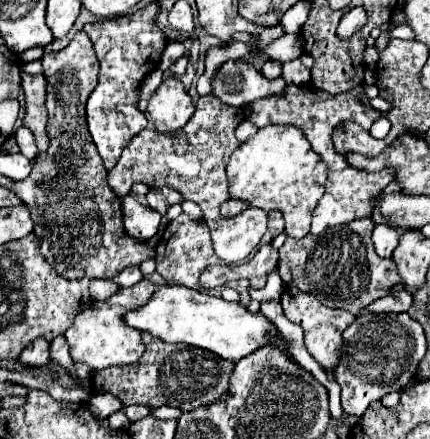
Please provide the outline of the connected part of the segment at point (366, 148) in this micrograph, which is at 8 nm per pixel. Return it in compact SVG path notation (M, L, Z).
M366 132L364 136L350 136L350 138L340 138L340 140L334 140L334 148L344 154L346 152L360 152L364 154L366 158L376 158L380 152L382 152L382 140L376 140L376 138L370 138Z

